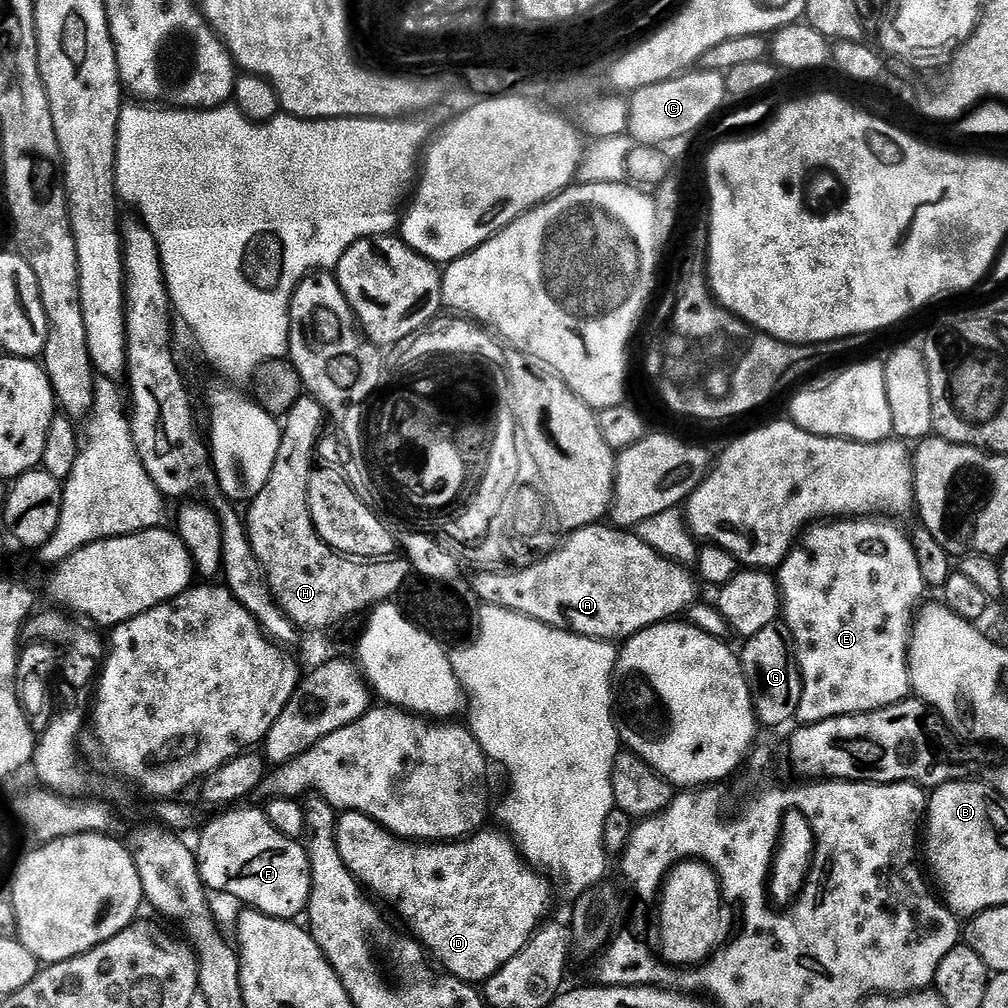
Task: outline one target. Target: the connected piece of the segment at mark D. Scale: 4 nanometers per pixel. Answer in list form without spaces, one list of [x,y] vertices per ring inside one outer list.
[[[340,812],[336,821],[336,841],[338,842],[338,854],[342,854],[342,862],[356,879],[360,881],[365,889],[377,892],[394,911],[400,912],[402,919],[408,923],[408,928],[413,937],[422,945],[425,953],[437,965],[441,964],[443,971],[450,976],[457,976],[460,980],[467,980],[469,984],[476,986],[481,982],[489,980],[510,958],[514,958],[536,935],[538,929],[549,919],[548,907],[552,904],[552,892],[548,889],[548,884],[539,876],[537,869],[527,863],[517,845],[503,831],[488,832],[481,830],[463,840],[454,840],[451,842],[413,842],[411,840],[402,840],[399,836],[383,828],[377,820],[372,820],[366,814],[361,812]]]

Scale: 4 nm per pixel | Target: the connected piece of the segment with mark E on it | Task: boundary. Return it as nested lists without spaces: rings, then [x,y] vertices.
[[[840,518],[835,522],[817,523],[815,526],[809,527],[797,539],[792,551],[788,553],[788,557],[778,565],[782,620],[788,625],[792,635],[792,642],[796,649],[796,661],[802,678],[802,702],[798,702],[796,711],[796,720],[801,725],[817,724],[839,716],[857,716],[863,712],[877,712],[909,699],[912,692],[912,683],[908,677],[908,637],[912,635],[914,609],[925,599],[923,596],[924,592],[926,593],[926,585],[922,578],[922,570],[918,570],[918,558],[912,549],[911,539],[907,535],[903,536],[894,525],[887,524],[884,520],[887,519]]]

